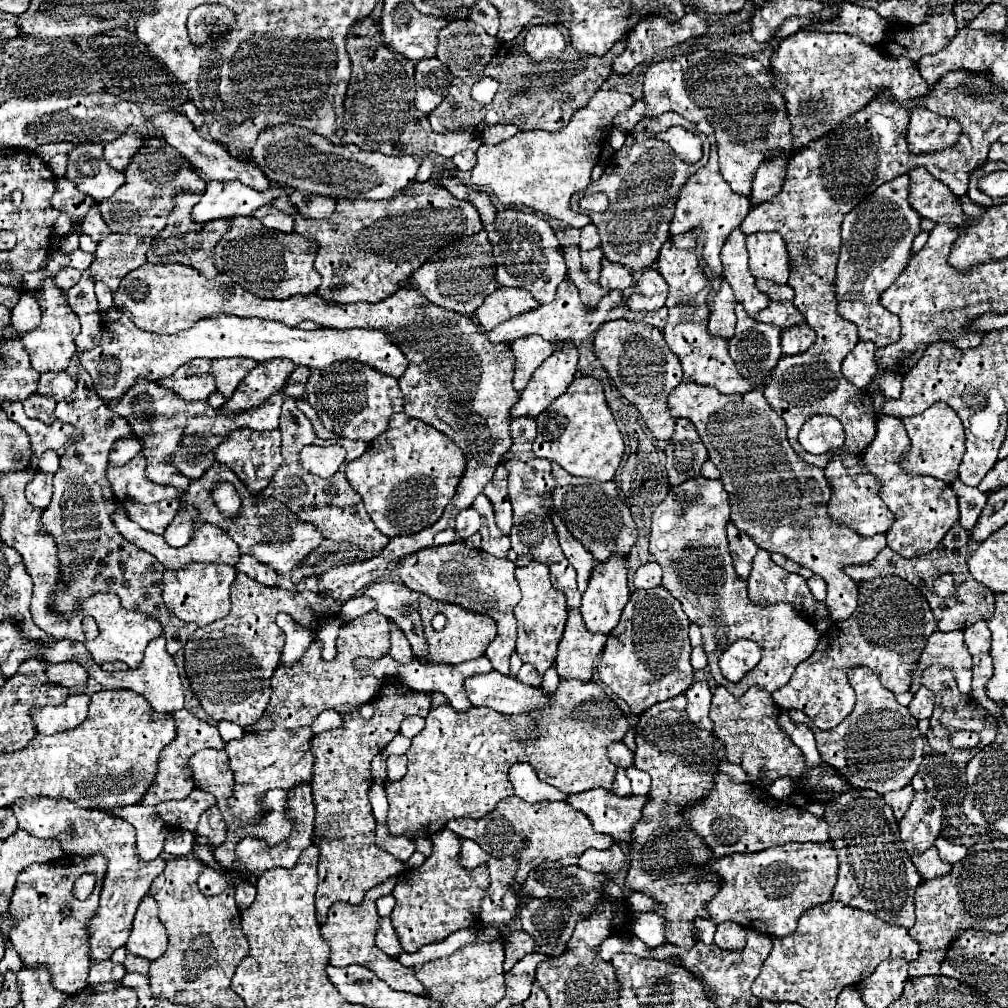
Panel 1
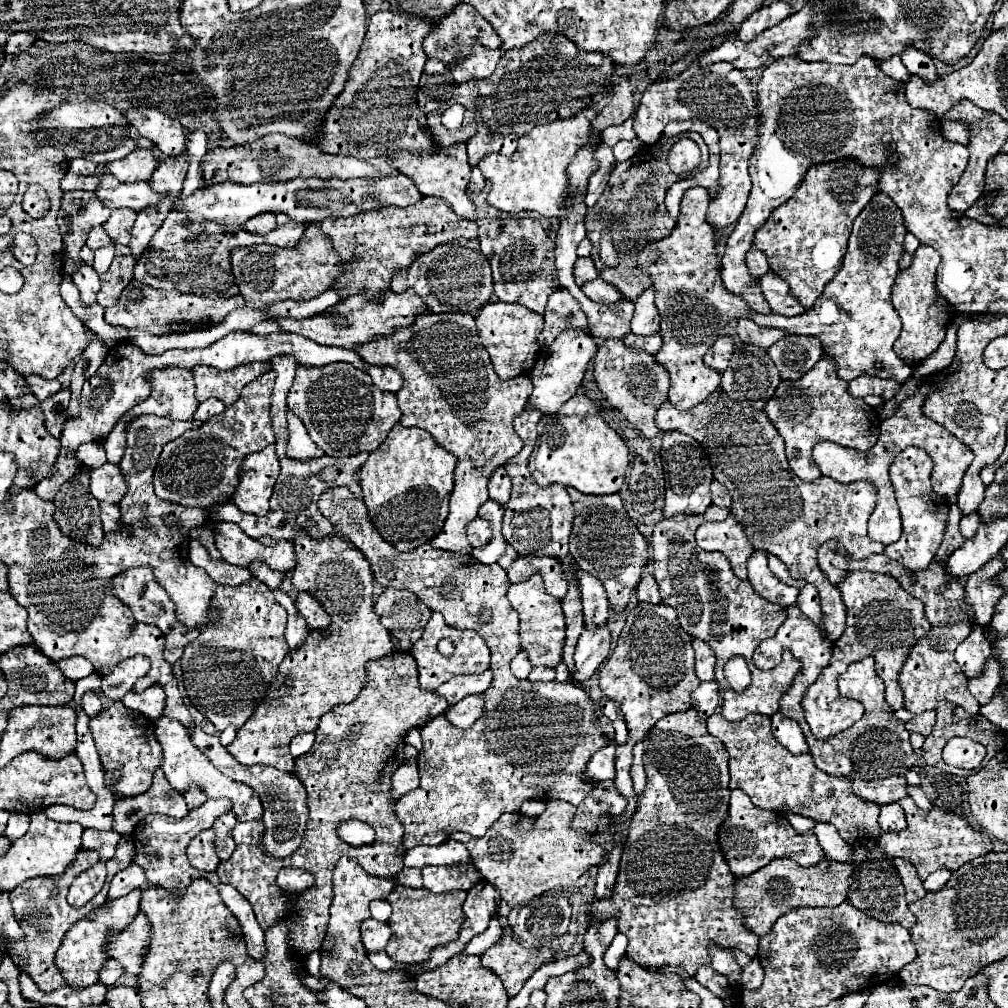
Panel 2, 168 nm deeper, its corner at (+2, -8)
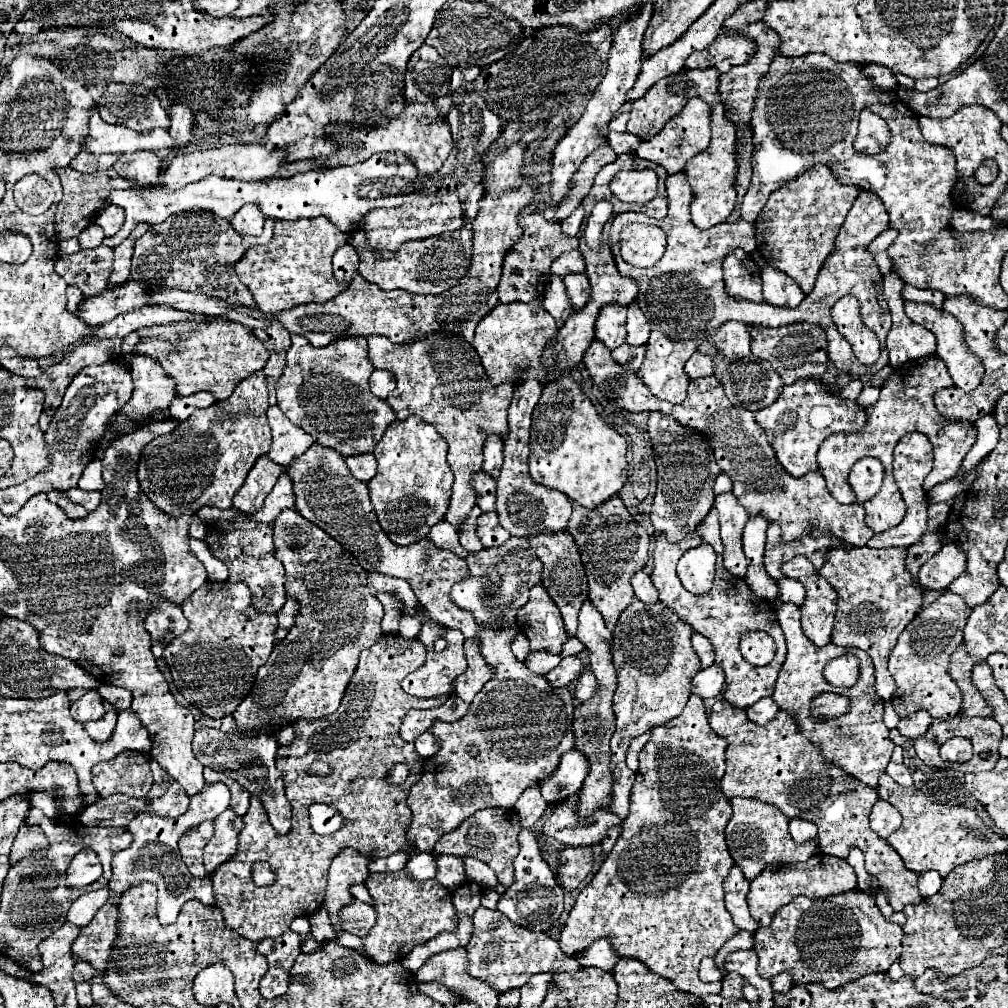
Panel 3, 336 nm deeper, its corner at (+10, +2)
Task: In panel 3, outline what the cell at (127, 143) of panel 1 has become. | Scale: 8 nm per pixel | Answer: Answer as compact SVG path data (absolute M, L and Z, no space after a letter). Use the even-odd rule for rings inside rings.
M134 152L134 154L122 154L118 164L114 164L114 170L128 178L136 180L138 184L156 184L162 162L154 152Z

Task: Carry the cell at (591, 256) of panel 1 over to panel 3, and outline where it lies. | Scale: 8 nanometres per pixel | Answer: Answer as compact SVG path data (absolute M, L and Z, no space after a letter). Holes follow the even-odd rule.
M570 250L570 252L564 252L560 258L554 260L552 268L550 268L552 274L564 278L568 274L580 274L584 272L584 264L582 264L582 256L578 250Z

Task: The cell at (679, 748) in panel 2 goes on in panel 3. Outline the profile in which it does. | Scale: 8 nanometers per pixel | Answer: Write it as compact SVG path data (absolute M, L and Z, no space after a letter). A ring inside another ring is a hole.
M696 694L690 696L680 716L650 730L650 734L652 740L640 752L640 770L636 772L630 812L622 824L620 838L606 856L600 876L594 876L592 882L578 892L558 944L564 954L574 956L590 948L594 940L610 938L620 958L640 960L652 972L670 980L678 990L704 998L708 994L720 994L722 984L704 984L698 980L700 960L704 956L716 956L724 942L738 932L732 924L732 916L724 908L722 890L722 882L734 866L724 838L732 806L720 790L728 744L710 728L704 702Z

